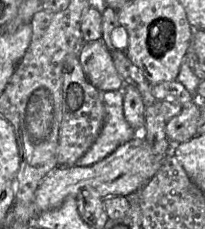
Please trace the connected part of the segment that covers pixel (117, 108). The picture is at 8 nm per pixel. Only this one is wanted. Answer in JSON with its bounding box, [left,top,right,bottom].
[75,90,136,166]

